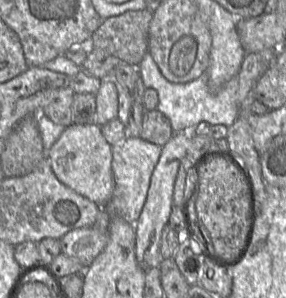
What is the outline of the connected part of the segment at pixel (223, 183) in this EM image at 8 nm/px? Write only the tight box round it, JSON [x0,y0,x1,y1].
[195,156,252,264]

